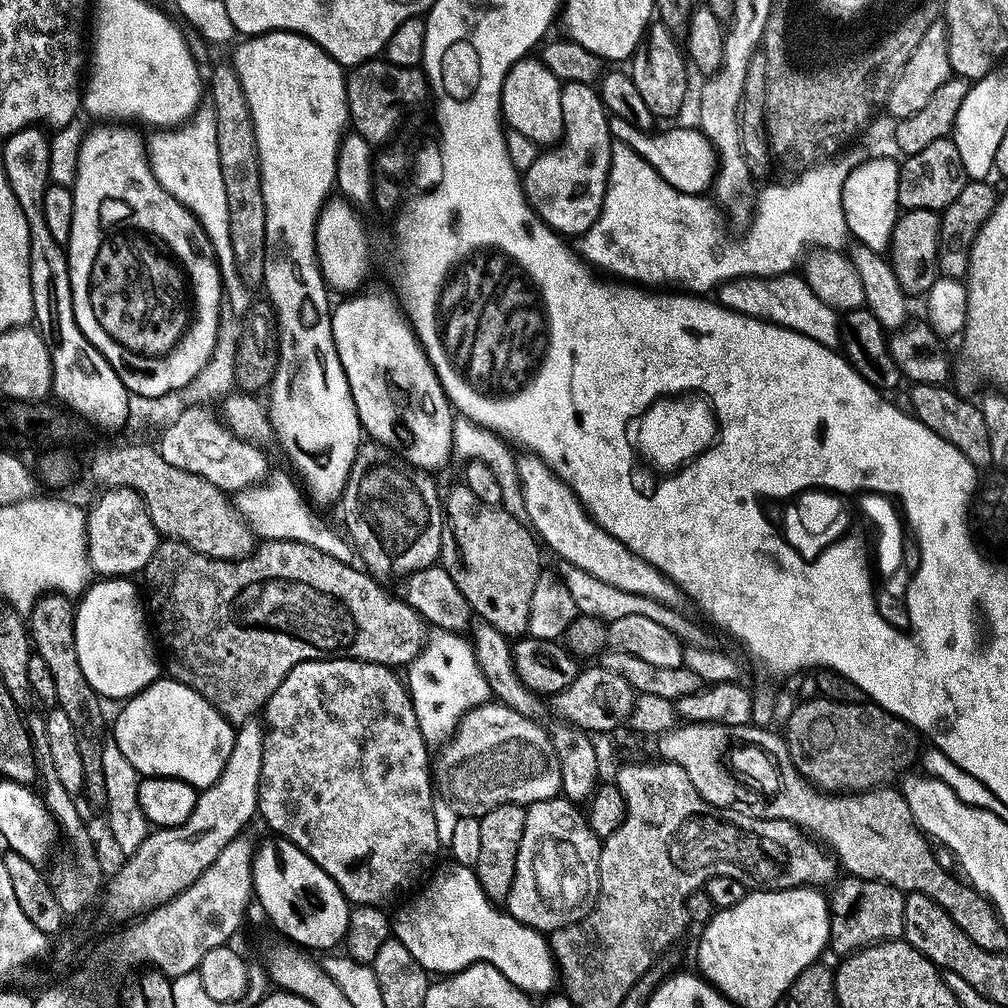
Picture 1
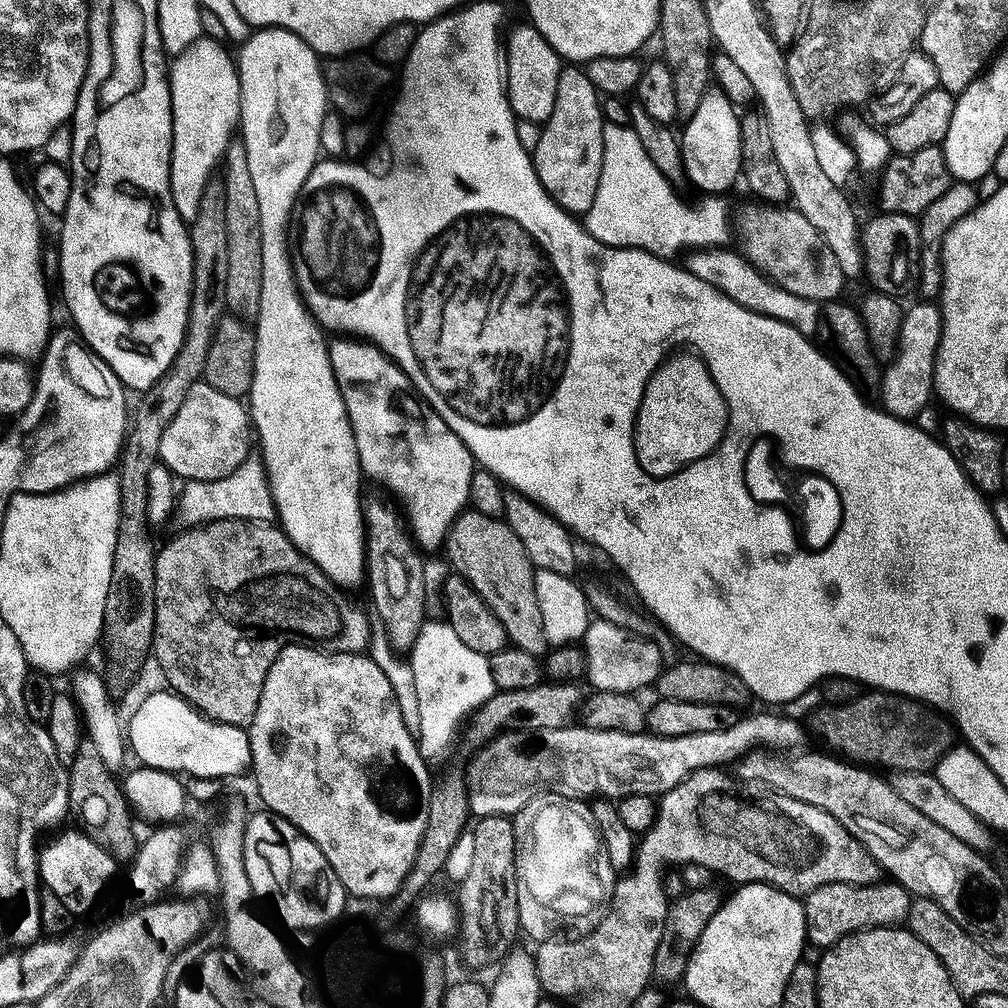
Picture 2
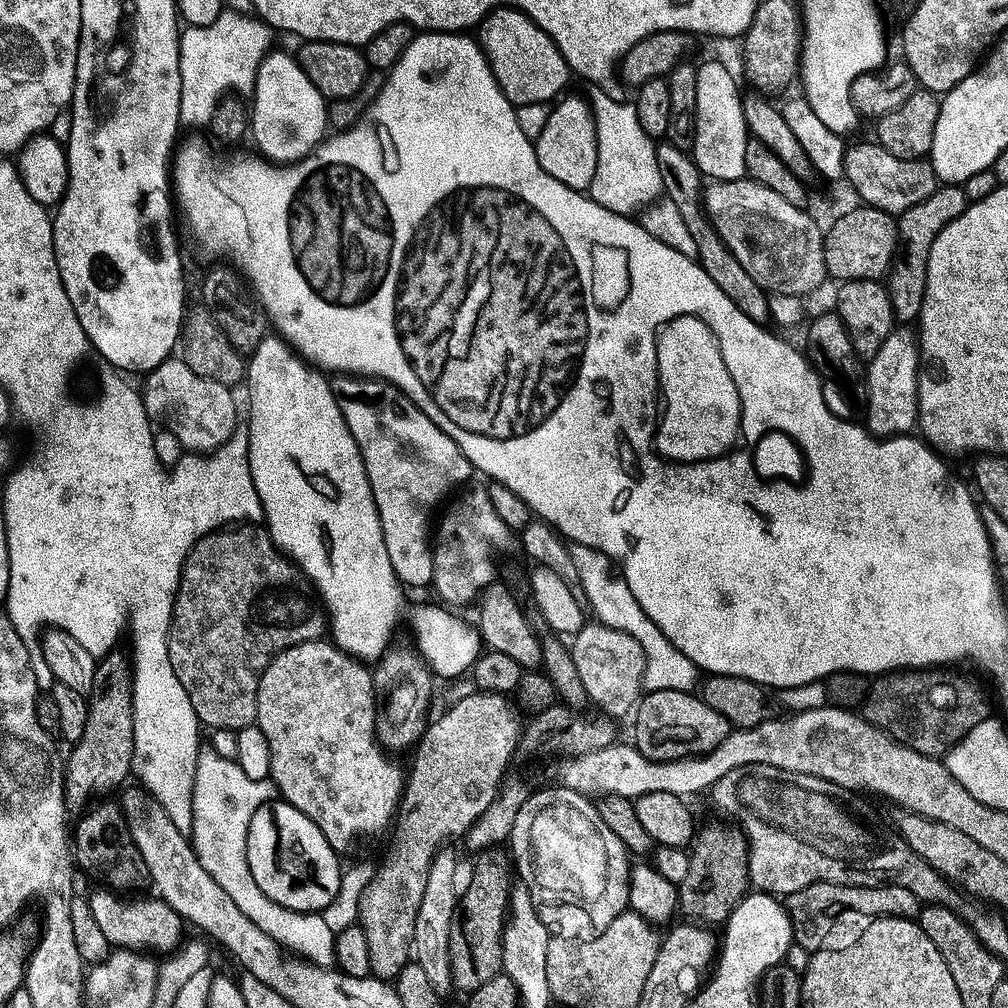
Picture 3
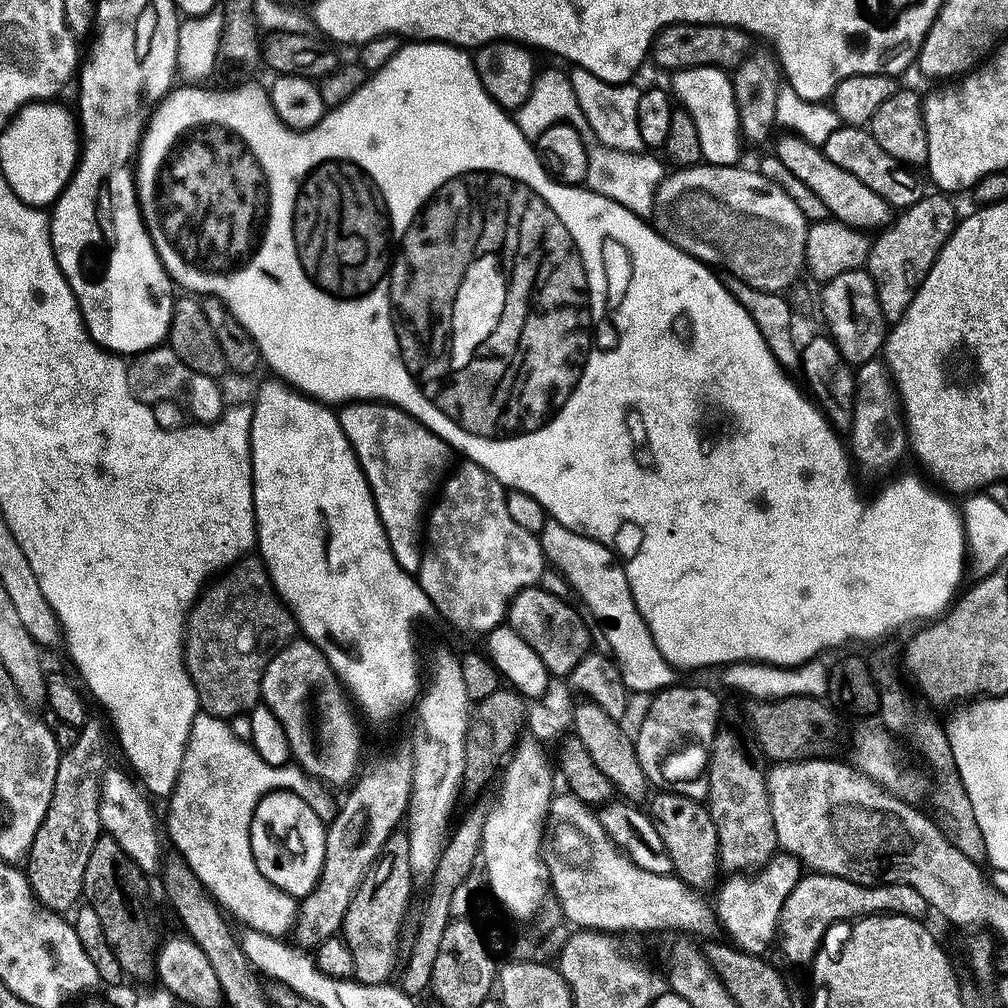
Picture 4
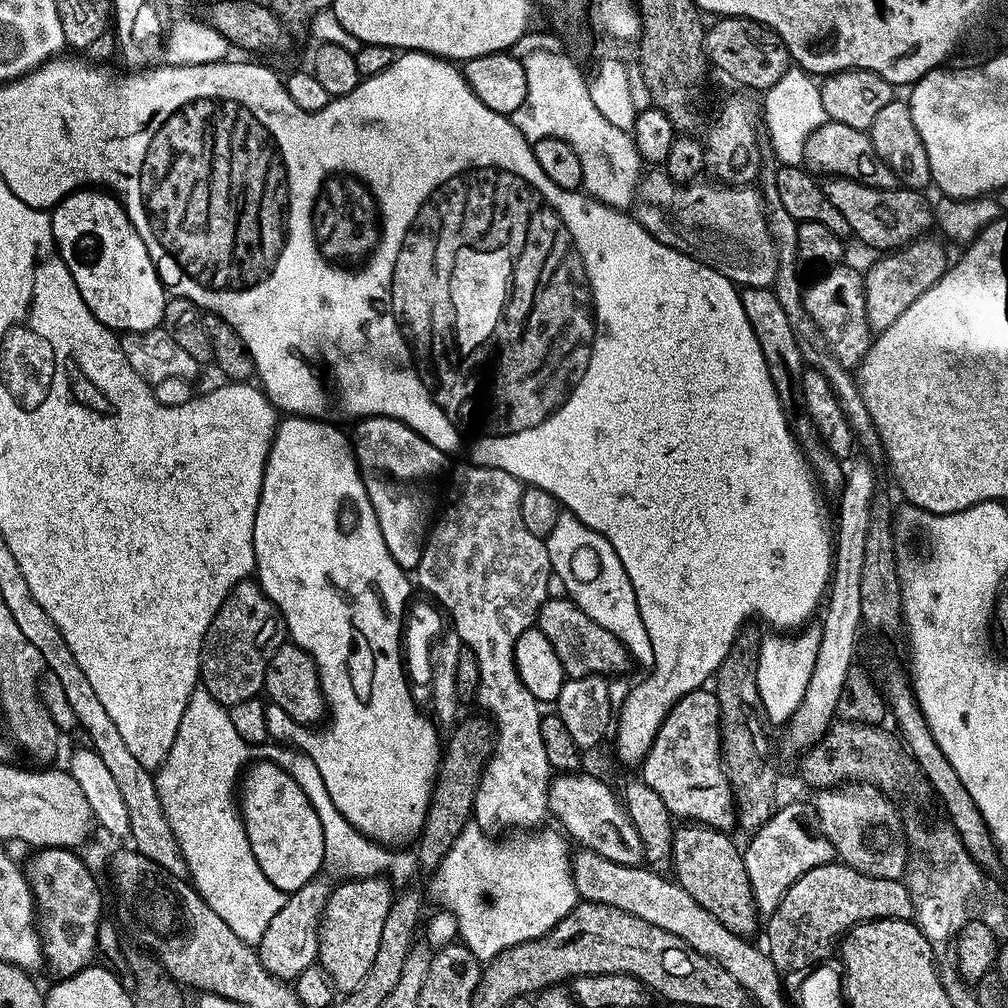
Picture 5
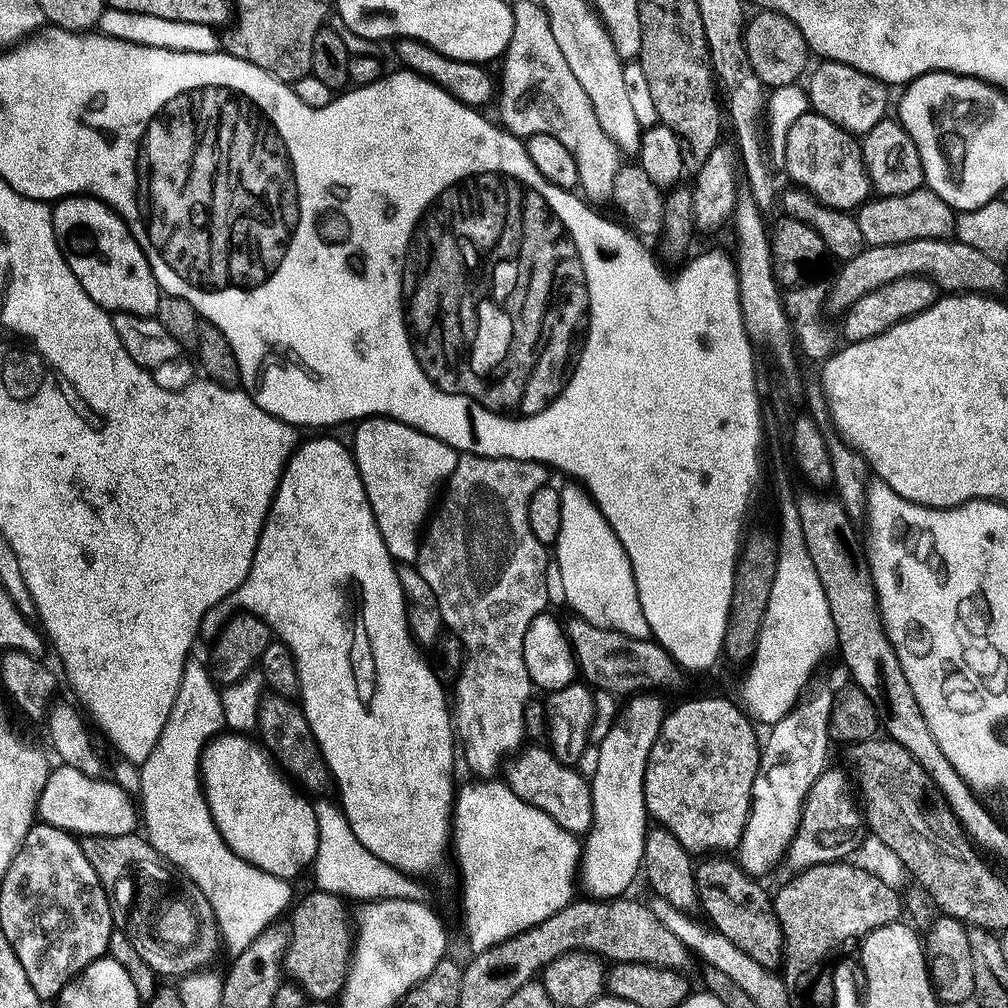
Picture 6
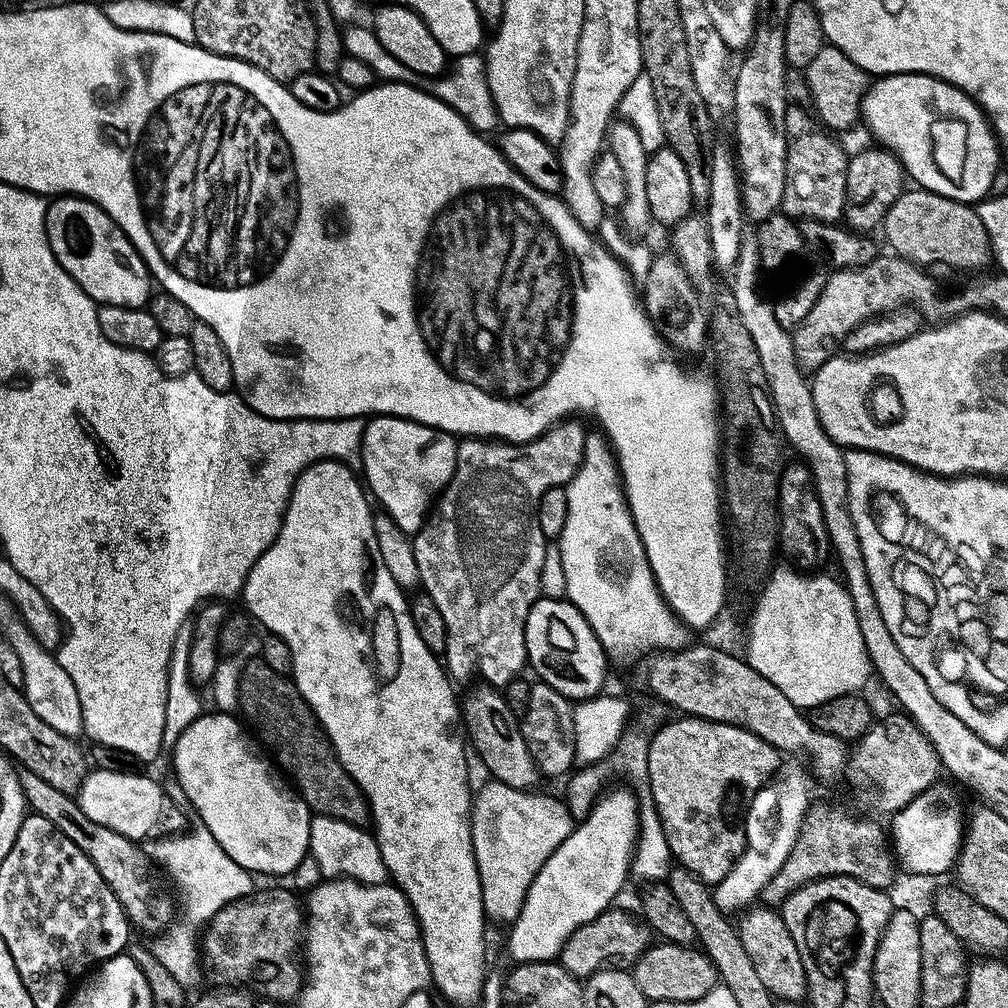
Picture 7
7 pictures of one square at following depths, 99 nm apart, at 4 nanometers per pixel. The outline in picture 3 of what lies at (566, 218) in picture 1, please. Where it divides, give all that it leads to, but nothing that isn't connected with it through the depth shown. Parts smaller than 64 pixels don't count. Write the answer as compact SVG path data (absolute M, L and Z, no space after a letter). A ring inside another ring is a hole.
M568 94L555 107L548 113L546 130L542 130L542 134L534 142L536 157L542 170L546 170L550 178L570 190L587 193L594 182L594 174L598 174L598 144L592 105L587 99L579 100Z

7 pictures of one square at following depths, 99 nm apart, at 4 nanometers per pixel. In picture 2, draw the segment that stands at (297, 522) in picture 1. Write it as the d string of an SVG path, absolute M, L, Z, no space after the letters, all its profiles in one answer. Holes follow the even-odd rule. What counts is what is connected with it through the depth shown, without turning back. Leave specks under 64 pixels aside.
M249 458L238 470L220 481L198 481L183 489L178 504L178 516L188 526L203 526L214 520L258 520L268 522L276 516L276 503L268 481L268 471L259 459ZM184 500L184 501L183 501Z

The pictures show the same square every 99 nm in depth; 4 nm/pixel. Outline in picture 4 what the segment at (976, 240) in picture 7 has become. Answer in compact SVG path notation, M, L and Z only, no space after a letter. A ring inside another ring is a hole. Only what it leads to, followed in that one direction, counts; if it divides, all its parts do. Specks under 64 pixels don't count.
M784 134L784 137L776 144L774 156L807 189L814 190L828 209L831 219L841 220L846 226L858 228L861 232L869 234L879 233L892 223L894 209L882 198L878 198L878 194L874 190L870 190L870 186L858 182L858 178L854 178L854 174L849 174L847 170L834 166L834 162L830 162L830 158L826 158L817 145L806 142L795 134Z

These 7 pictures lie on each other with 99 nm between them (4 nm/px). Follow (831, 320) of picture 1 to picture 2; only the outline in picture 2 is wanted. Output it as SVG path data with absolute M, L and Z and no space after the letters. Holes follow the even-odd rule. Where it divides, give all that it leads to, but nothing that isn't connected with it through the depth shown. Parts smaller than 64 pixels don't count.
M720 250L715 254L692 254L687 257L686 267L689 272L702 278L710 286L717 288L722 295L728 296L738 306L750 310L759 316L774 318L809 338L822 328L822 308L812 300L798 298L798 294L790 294L790 290L782 290L768 276L758 271L739 251Z

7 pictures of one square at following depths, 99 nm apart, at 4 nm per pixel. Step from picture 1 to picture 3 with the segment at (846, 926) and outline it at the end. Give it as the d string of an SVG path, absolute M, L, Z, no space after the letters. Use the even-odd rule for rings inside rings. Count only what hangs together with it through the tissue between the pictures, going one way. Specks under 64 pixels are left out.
M815 884L798 894L787 897L786 907L788 916L792 920L792 934L797 945L800 944L808 951L815 954L829 943L828 935L832 932L832 919L840 916L843 912L857 912L867 918L898 918L899 920L916 920L922 911L922 902L910 890L902 890L902 886L884 885L882 888L851 888L850 886L838 886L837 884Z

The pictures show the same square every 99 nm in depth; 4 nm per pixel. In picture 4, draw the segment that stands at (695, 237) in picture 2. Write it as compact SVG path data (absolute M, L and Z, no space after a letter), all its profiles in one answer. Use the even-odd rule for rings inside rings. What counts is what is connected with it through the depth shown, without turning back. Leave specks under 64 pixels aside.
M573 67L570 72L574 94L578 98L578 106L584 115L584 123L597 136L603 147L613 152L645 151L642 142L642 130L638 130L638 102L642 95L641 89L632 84L607 84L602 78L596 78L585 68Z

